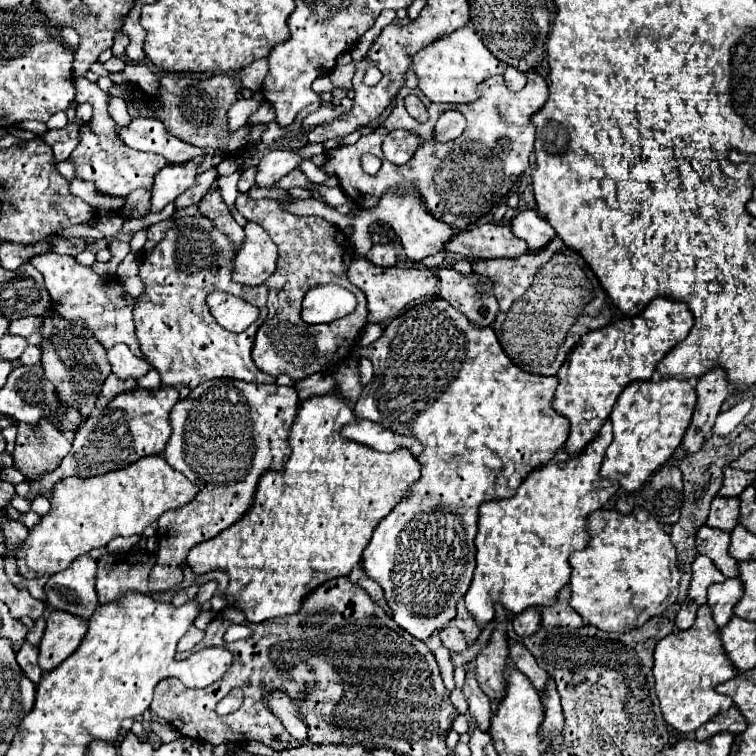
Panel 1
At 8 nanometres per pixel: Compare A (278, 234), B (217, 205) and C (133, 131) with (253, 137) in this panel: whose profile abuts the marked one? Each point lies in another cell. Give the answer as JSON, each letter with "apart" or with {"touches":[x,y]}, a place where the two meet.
{"A":"apart","B":"apart","C":{"touches":[173,134]}}

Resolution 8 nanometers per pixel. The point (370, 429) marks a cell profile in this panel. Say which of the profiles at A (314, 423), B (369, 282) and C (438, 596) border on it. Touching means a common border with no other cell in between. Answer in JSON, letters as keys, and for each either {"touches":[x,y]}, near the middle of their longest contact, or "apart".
{"A":{"touches":[371,446]},"B":"apart","C":{"touches":[396,432]}}

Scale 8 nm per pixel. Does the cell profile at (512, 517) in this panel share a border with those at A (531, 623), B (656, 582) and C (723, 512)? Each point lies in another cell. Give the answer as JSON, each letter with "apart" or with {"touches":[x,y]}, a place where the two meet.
{"A":{"touches":[525,609]},"B":{"touches":[586,543]},"C":"apart"}

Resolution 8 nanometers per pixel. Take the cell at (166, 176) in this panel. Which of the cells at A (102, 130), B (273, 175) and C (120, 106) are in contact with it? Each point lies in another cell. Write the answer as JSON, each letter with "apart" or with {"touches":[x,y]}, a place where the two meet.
{"A":{"touches":[155,174]},"B":"apart","C":"apart"}

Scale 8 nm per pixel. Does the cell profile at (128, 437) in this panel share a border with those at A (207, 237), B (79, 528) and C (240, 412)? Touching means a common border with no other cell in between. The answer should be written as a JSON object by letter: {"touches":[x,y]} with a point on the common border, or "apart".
{"A":{"touches":[170,385]},"B":{"touches":[106,472]},"C":{"touches":[170,425]}}

